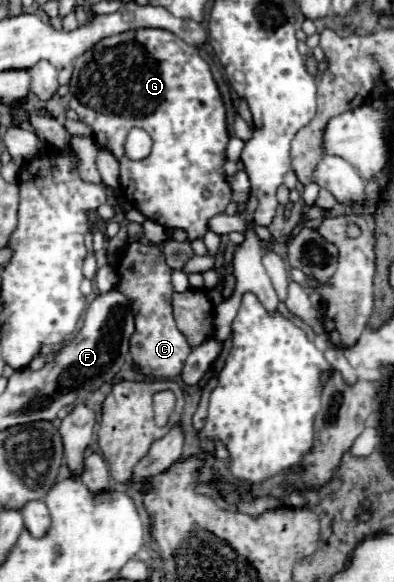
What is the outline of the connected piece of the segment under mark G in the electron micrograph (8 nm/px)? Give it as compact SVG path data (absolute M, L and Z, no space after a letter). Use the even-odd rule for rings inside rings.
M160 28L126 30L108 36L74 60L70 108L78 112L82 122L92 126L96 144L118 156L120 188L128 202L146 218L166 228L182 228L188 232L188 240L196 240L208 232L208 220L226 210L230 202L230 188L222 170L228 144L226 108L210 66L200 58L196 46L186 46L178 36ZM132 128L146 130L154 142L152 154L138 162L124 158L124 142ZM204 190L208 190L210 196L204 196Z

